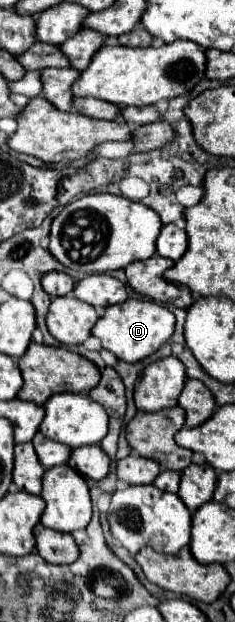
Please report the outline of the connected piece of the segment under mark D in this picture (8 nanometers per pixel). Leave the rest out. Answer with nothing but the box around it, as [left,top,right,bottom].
[93,299,175,363]

